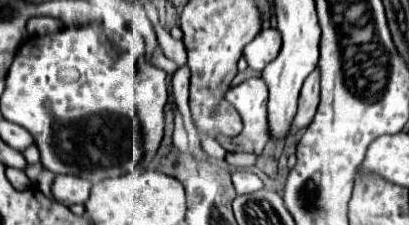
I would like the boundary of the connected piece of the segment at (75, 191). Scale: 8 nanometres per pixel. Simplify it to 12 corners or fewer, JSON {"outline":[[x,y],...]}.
{"outline":[[55,176],[53,198],[63,206],[85,204],[91,182]]}

